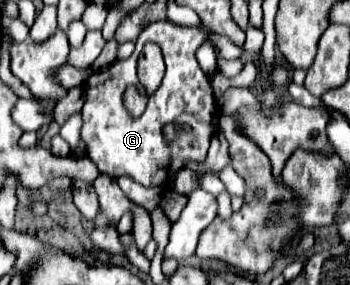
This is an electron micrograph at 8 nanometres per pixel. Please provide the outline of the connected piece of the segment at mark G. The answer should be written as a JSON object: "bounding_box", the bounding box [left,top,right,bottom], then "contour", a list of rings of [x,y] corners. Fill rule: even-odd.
{"bounding_box":[80,20,216,186],"contour":[[[170,20],[154,22],[136,40],[136,50],[126,60],[116,60],[108,70],[94,72],[86,82],[86,100],[82,108],[82,130],[80,138],[86,144],[86,156],[96,164],[100,174],[117,179],[122,175],[132,176],[142,186],[168,186],[172,176],[182,168],[186,160],[204,162],[208,144],[210,144],[210,122],[216,114],[216,102],[212,98],[212,88],[208,76],[200,70],[196,60],[196,50],[208,42],[208,34],[196,26],[180,26]],[[146,42],[160,46],[166,74],[158,90],[150,96],[148,106],[142,116],[134,118],[122,100],[122,94],[128,86],[144,88],[136,78],[136,60]],[[176,122],[178,126],[190,126],[192,132],[180,134],[180,140],[166,142],[164,126]],[[166,170],[164,176],[160,172]]]}

